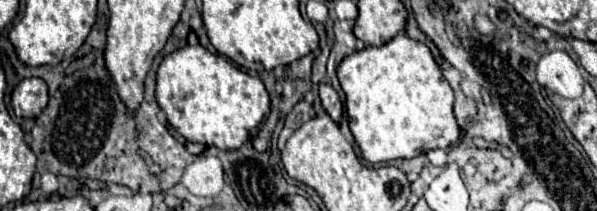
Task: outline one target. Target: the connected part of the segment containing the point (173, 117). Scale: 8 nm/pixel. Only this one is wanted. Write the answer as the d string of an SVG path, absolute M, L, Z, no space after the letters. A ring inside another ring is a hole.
M185 45L183 49L167 55L157 71L157 103L165 111L169 125L179 131L187 141L213 145L223 151L239 149L245 141L261 131L261 123L269 115L269 95L257 75L249 75L227 61L223 55L213 55L201 45Z

